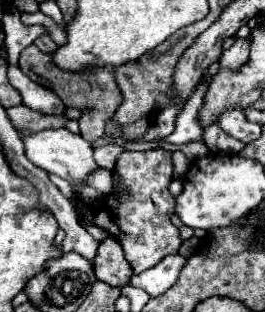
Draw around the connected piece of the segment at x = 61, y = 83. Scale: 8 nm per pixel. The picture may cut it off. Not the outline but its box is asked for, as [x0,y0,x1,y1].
[19,44,123,142]

